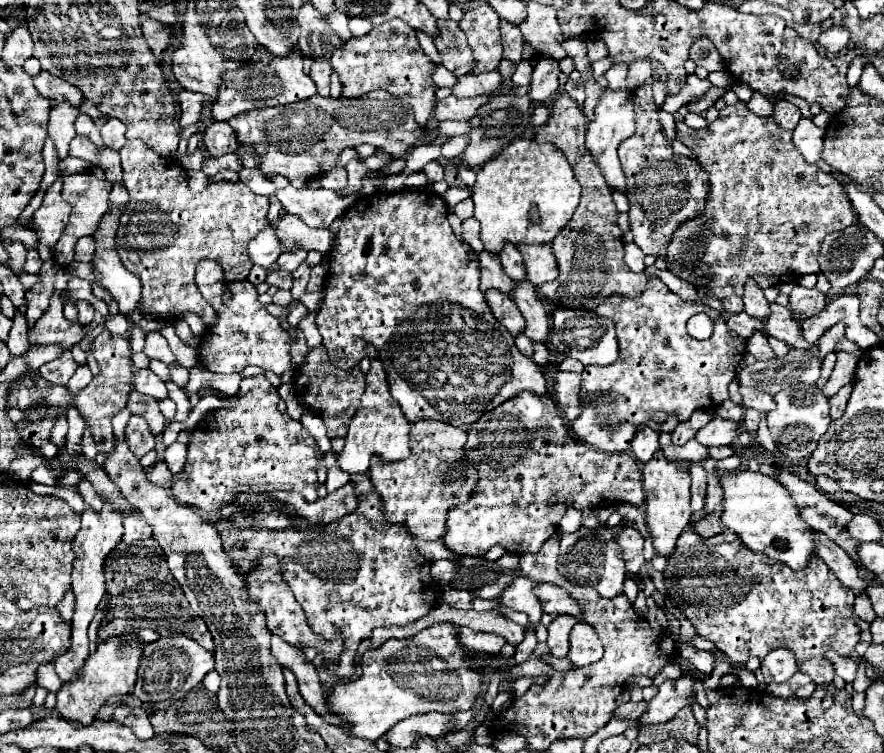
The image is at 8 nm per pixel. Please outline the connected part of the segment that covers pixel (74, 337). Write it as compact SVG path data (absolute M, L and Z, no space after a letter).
M54 293L52 301L50 301L50 309L36 323L36 327L28 331L28 337L34 347L50 345L50 343L60 343L62 347L72 347L84 339L84 333L86 333L86 327L64 319L60 297Z

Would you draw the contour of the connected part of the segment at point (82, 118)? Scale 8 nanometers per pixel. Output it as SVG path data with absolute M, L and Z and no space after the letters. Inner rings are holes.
M82 113L78 115L78 119L76 119L76 133L88 137L98 149L104 149L104 143L102 143L100 131L98 131L98 127L94 125L94 121L92 121L88 115L82 115Z

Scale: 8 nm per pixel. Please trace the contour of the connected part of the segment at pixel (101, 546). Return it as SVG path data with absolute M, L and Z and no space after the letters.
M104 503L104 509L100 513L96 513L94 509L86 509L82 513L82 529L78 531L78 535L74 537L74 543L72 543L74 553L76 553L74 571L72 571L72 591L76 595L76 609L74 609L74 619L72 619L72 647L64 655L56 657L56 661L54 661L54 669L62 681L70 681L72 677L76 677L76 673L84 665L84 659L88 657L86 631L88 631L88 625L96 613L96 607L98 607L102 595L106 593L104 561L114 551L118 541L122 539L122 533L124 533L122 519L124 519L124 513L114 511L108 503Z

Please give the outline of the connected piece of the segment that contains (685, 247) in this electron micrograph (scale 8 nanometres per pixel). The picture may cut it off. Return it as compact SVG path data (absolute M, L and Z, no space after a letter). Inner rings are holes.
M746 103L722 109L718 119L704 129L690 129L686 123L678 122L676 138L692 149L692 157L710 173L712 189L704 213L676 229L676 237L668 245L666 261L670 263L670 271L686 281L690 281L690 273L716 275L706 287L708 297L720 300L733 294L743 297L741 289L748 279L754 279L758 287L766 289L772 285L794 283L808 273L818 273L816 257L820 253L820 239L828 233L858 225L858 217L840 181L800 155L792 143L792 131L780 129L770 117L754 115ZM740 245L746 247L742 255L736 253Z

